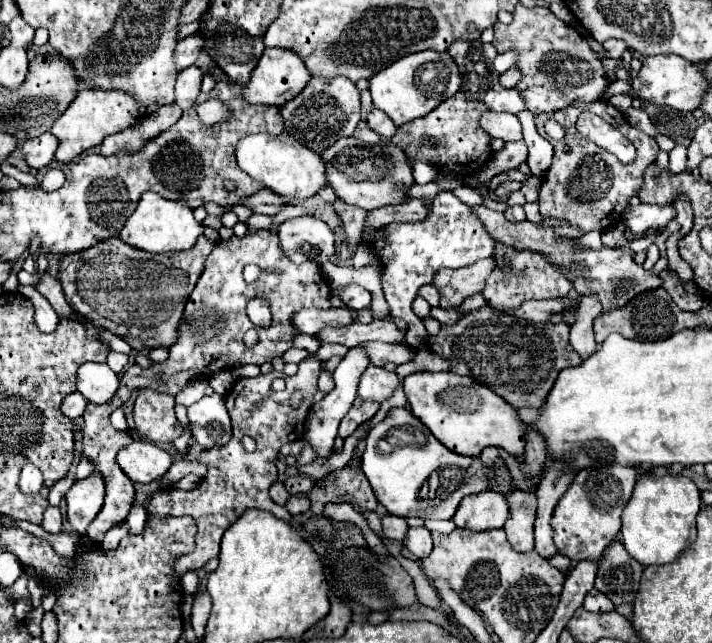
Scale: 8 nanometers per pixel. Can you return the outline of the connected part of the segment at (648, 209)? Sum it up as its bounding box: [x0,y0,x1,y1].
[623,204,675,236]

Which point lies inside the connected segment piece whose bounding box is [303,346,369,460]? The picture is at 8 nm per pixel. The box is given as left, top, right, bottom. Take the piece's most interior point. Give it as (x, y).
(323, 420)

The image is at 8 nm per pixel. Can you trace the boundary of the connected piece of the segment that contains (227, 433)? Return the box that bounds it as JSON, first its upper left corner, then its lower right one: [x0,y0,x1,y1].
[187,396,231,448]

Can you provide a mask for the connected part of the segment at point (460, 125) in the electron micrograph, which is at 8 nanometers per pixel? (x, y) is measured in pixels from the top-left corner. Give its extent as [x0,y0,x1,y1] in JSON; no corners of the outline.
[391,92,491,168]

